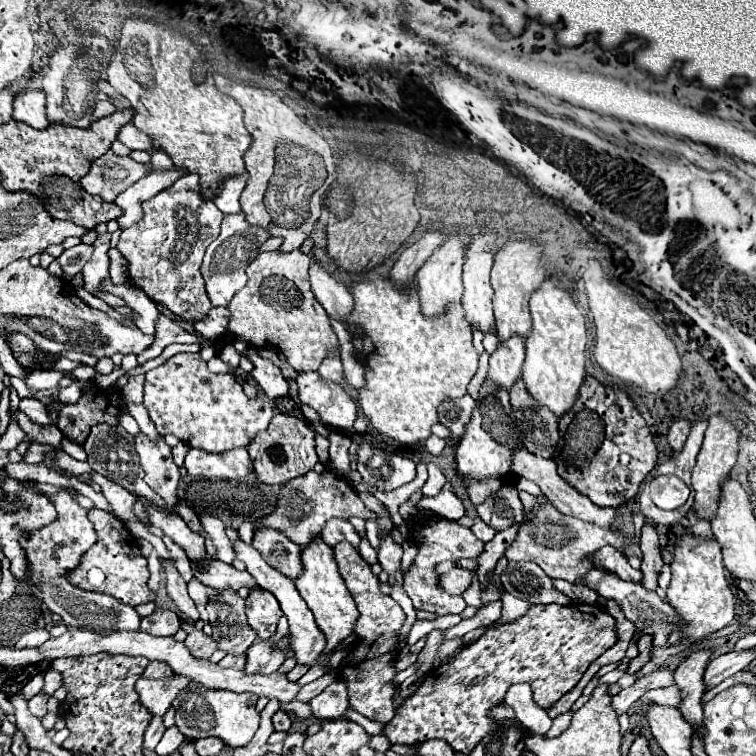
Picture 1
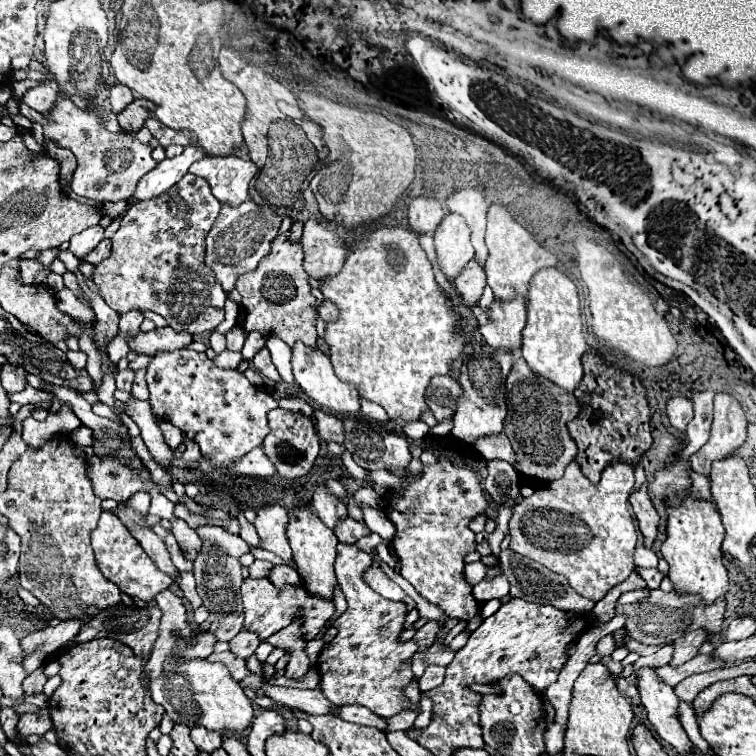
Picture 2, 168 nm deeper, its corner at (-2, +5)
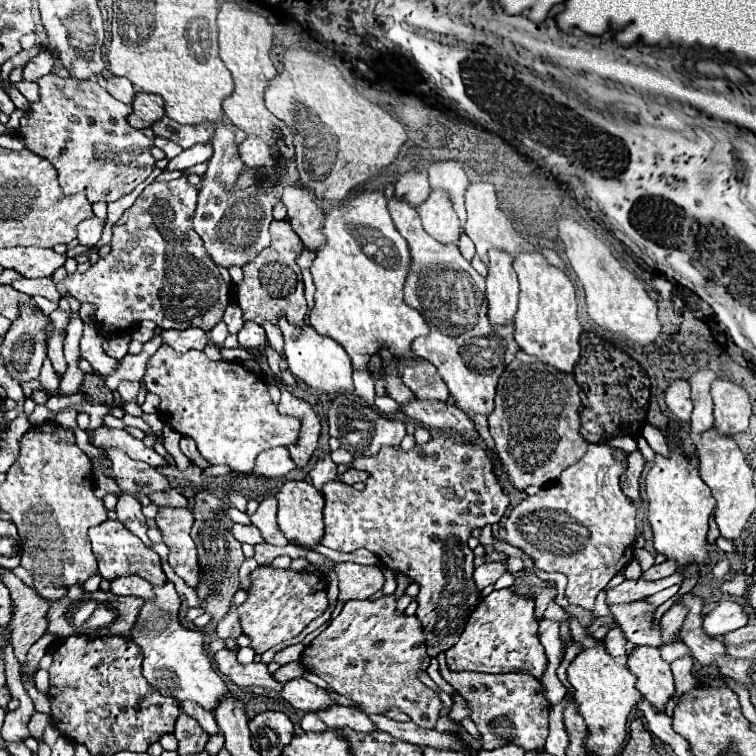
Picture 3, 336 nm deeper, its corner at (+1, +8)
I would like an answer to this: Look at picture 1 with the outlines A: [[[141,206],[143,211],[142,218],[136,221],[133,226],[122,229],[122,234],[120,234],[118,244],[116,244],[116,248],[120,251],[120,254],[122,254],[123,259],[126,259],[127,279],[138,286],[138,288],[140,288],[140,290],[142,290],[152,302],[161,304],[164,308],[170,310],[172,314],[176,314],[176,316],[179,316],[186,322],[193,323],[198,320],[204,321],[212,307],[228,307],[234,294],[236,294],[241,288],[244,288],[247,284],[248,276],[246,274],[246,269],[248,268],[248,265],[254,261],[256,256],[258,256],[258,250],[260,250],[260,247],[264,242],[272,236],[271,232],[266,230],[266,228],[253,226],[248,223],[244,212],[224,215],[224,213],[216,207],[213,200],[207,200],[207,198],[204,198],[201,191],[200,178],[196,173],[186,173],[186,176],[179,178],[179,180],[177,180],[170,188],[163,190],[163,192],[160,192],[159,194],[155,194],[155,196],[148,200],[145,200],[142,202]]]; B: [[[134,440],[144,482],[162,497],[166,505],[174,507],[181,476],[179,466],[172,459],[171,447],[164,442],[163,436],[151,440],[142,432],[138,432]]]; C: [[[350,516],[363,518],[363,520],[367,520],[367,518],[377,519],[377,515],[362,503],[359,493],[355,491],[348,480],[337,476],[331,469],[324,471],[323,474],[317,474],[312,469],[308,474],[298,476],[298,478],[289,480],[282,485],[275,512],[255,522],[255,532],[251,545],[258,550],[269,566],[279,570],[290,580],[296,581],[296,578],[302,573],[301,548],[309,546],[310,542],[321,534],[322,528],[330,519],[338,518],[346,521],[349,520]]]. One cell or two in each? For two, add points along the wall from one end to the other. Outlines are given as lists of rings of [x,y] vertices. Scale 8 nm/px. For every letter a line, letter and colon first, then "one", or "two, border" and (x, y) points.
A: two, border (224, 215), (220, 222), (220, 231), (207, 246), (199, 265), (204, 288), (212, 306)
B: one
C: two, border (255, 527), (261, 524), (275, 528), (293, 541), (300, 549)

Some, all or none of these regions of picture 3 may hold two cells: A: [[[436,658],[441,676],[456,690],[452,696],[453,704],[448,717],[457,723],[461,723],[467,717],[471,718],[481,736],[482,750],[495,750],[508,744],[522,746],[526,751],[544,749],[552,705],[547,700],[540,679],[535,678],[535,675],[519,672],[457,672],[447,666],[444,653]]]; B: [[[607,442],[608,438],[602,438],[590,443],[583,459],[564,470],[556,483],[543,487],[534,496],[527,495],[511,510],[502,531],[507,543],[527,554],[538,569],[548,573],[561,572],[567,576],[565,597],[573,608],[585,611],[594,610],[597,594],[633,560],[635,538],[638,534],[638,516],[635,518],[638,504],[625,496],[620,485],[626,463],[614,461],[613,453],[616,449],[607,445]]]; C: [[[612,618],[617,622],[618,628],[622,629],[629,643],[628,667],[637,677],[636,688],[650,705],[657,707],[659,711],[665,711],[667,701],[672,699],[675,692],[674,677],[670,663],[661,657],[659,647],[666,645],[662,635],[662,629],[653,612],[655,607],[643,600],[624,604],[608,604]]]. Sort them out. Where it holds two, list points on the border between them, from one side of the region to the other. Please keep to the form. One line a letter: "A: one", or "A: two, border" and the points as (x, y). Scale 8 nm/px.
A: two, border (456, 693), (465, 702), (468, 716)
B: one
C: two, border (631, 646), (646, 644), (658, 648)

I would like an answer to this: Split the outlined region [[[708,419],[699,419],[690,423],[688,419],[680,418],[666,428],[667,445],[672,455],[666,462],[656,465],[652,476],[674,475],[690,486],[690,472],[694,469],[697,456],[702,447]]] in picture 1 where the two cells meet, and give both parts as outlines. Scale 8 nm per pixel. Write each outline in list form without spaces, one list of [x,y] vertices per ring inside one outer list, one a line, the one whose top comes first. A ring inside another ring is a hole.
[[[680,418],[676,421],[673,421],[672,425],[666,428],[666,444],[669,445],[672,453],[678,453],[682,451],[692,426],[693,423],[690,423],[688,419]]]
[[[707,418],[699,419],[693,423],[682,451],[672,453],[666,462],[659,466],[656,465],[656,467],[651,470],[652,476],[674,475],[690,486],[690,472],[692,472],[697,462],[697,456],[702,447],[708,424]]]

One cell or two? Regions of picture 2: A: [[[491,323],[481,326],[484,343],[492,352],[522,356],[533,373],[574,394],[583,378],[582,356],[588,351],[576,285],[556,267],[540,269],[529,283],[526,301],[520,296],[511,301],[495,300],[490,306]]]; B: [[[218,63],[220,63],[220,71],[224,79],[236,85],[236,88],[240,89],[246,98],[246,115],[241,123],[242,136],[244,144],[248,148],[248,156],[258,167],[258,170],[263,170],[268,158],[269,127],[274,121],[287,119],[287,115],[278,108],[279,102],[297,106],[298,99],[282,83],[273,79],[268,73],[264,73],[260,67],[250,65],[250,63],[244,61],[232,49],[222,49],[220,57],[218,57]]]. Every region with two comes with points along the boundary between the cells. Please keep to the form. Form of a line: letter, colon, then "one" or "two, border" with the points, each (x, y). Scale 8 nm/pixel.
A: two, border (526, 301), (526, 322), (521, 331), (519, 353)
B: one

